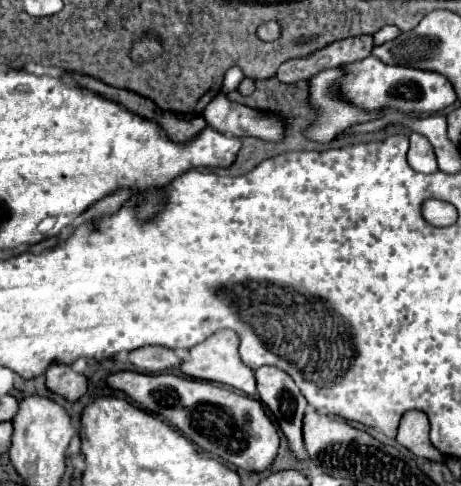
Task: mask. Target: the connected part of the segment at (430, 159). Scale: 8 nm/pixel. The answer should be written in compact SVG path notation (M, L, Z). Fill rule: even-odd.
M411 133L409 136L408 164L414 170L422 170L422 172L438 170L434 150L425 136L418 133Z

